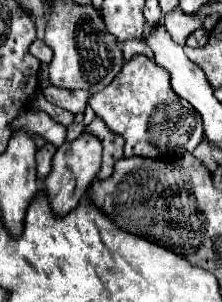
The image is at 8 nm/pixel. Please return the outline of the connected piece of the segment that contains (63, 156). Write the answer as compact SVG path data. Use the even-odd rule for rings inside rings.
M82 134L74 142L66 142L64 146L60 146L56 150L56 154L52 158L52 170L50 170L50 174L44 180L44 186L40 190L42 194L46 194L48 204L50 204L54 214L66 216L68 212L72 212L80 204L82 196L96 180L96 174L100 170L100 162L102 162L102 144L96 138L90 138L88 134L86 136Z

